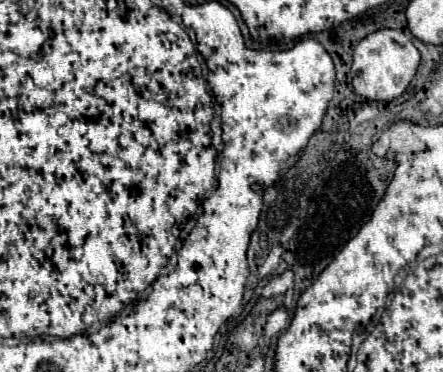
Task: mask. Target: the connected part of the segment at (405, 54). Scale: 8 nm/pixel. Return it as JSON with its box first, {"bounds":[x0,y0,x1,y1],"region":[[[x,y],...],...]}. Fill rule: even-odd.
{"bounds":[352,30,420,102],"region":[[[378,30],[360,40],[358,46],[354,48],[352,86],[356,94],[362,98],[390,102],[406,90],[406,86],[416,74],[418,64],[420,64],[420,52],[402,30]]]}

